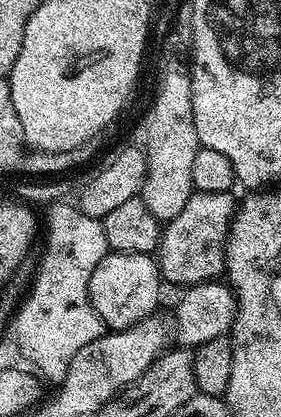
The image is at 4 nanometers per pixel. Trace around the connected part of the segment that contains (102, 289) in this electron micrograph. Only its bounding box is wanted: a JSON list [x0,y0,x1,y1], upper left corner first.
[88,251,162,331]

